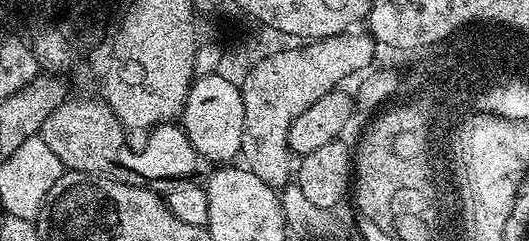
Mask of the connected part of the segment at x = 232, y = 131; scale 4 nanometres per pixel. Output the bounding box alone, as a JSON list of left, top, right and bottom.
[182,72,244,163]

